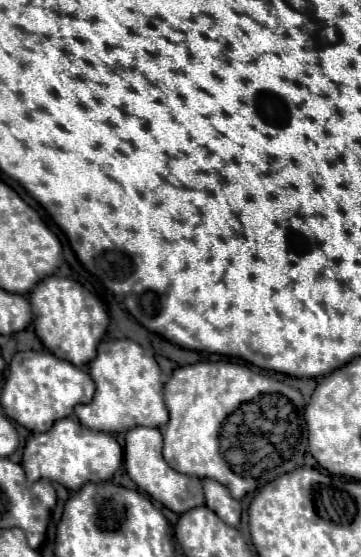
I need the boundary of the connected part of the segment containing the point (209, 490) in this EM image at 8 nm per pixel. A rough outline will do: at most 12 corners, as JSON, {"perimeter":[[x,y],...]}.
{"perimeter":[[204,479],[206,505],[232,527],[242,507],[228,489]]}

